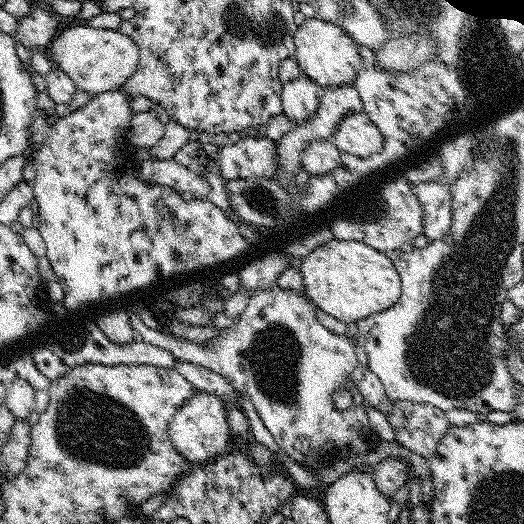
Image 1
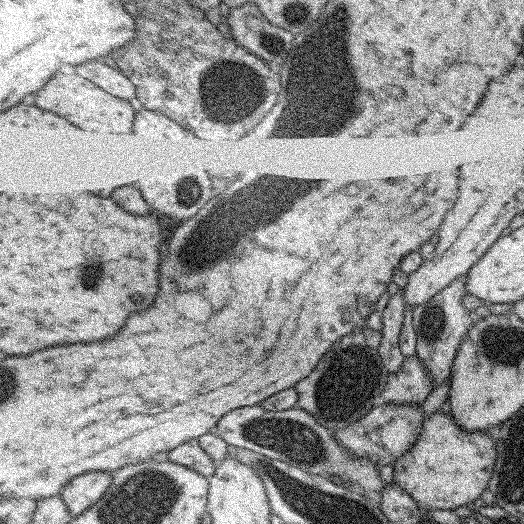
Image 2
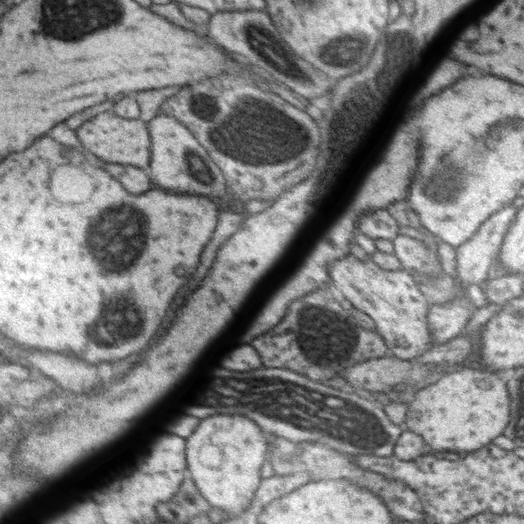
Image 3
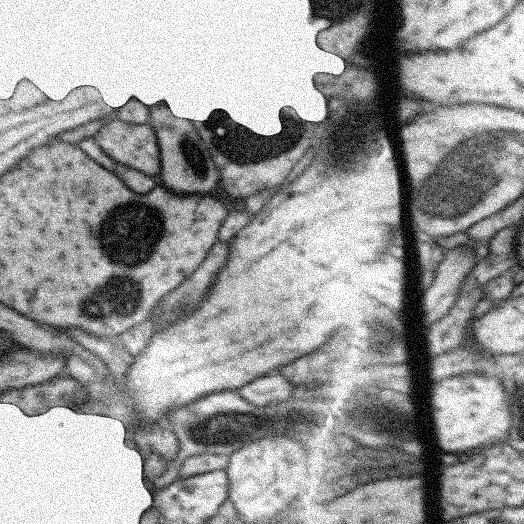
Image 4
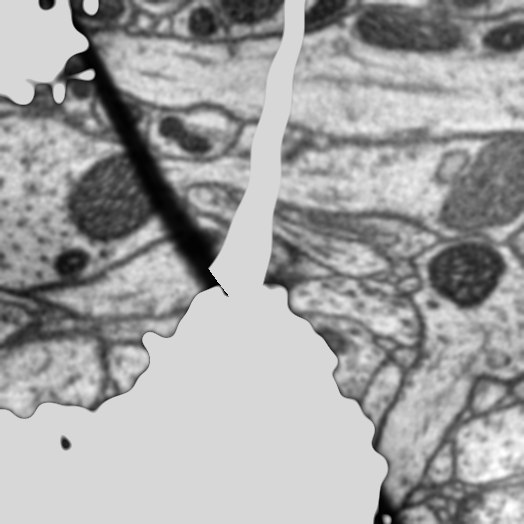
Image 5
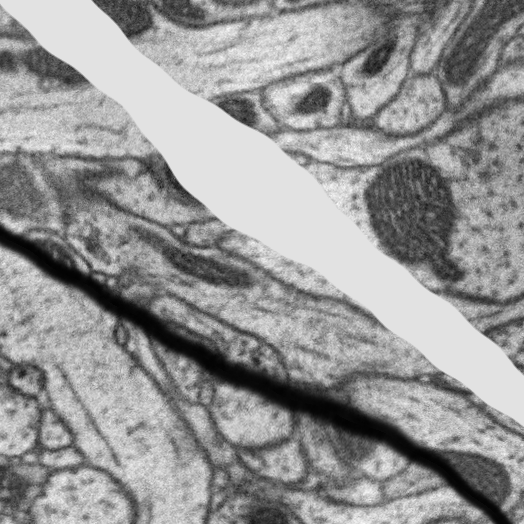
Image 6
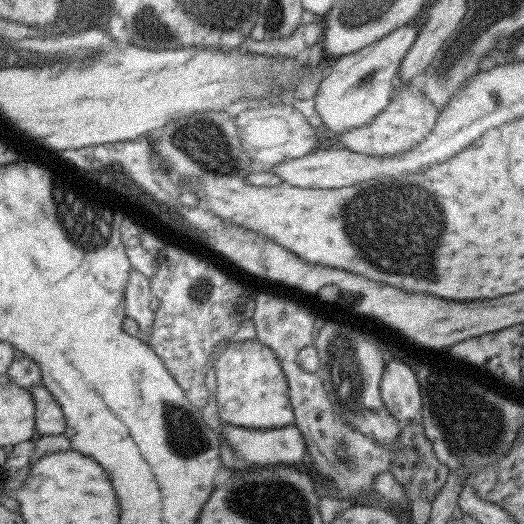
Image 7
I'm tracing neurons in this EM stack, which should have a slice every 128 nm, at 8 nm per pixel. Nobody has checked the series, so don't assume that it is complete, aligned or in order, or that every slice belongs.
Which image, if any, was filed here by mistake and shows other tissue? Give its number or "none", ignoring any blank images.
1

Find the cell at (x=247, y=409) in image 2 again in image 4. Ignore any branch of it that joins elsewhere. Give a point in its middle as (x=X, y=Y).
(x=221, y=423)

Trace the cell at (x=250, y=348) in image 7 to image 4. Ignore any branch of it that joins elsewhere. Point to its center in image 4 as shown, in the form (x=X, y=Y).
(x=262, y=475)

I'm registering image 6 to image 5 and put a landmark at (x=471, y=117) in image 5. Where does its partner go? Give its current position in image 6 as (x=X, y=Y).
(x=44, y=134)

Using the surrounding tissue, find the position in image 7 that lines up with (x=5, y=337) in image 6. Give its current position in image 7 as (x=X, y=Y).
(x=12, y=321)

